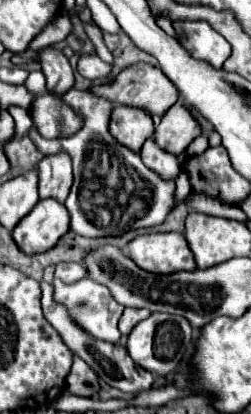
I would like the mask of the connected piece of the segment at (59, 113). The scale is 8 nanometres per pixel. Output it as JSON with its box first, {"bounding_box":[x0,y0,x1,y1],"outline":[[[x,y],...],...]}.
{"bounding_box":[26,71,82,137],"outline":[[[40,71],[30,73],[26,87],[36,93],[30,115],[42,137],[70,137],[74,135],[74,131],[78,131],[78,127],[82,127],[82,115],[78,115],[62,99],[54,99],[54,95],[40,91]]]}

